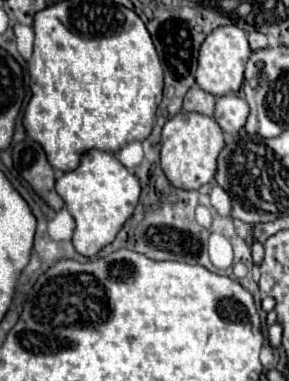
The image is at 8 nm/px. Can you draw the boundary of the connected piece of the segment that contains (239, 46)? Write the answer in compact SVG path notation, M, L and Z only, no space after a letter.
M238 26L216 28L212 34L208 34L208 38L204 40L200 48L198 72L196 72L198 86L216 98L238 92L244 80L244 68L246 68L246 60L250 58L250 54L252 50L248 46L248 34L244 30L240 30Z

